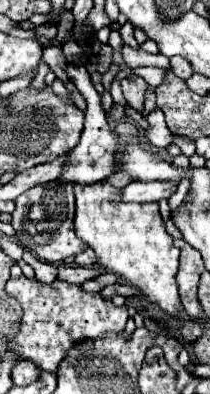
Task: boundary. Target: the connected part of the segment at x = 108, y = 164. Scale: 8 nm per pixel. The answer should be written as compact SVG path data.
M71 63L71 65L67 65L65 73L67 73L69 81L73 81L75 87L79 89L79 93L85 97L87 111L85 111L85 129L81 133L81 141L69 153L69 161L65 165L65 171L63 171L61 179L67 179L71 183L81 183L81 185L99 183L99 181L111 177L113 173L117 173L115 163L119 161L119 157L123 153L123 143L119 141L117 133L113 133L111 127L109 127L109 123L107 123L107 115L105 115L105 111L101 107L101 97L99 97L99 93L95 91L95 87L91 83L89 71L83 65L79 65L79 63Z

